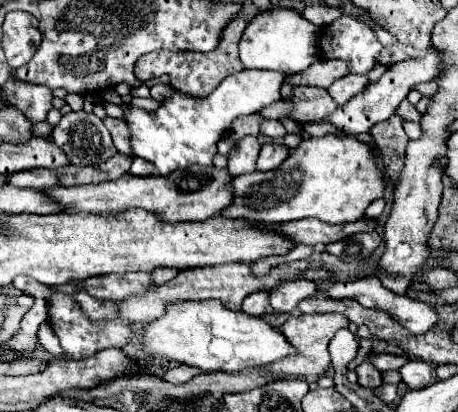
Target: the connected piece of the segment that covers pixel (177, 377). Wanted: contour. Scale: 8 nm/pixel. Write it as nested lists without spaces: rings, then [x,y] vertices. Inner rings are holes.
[[[178,365],[178,367],[174,367],[174,369],[168,369],[166,375],[162,375],[162,379],[166,379],[166,381],[178,385],[178,383],[186,383],[186,381],[190,381],[190,379],[196,377],[196,375],[200,375],[198,369],[194,369],[194,367],[186,367],[186,365]]]

